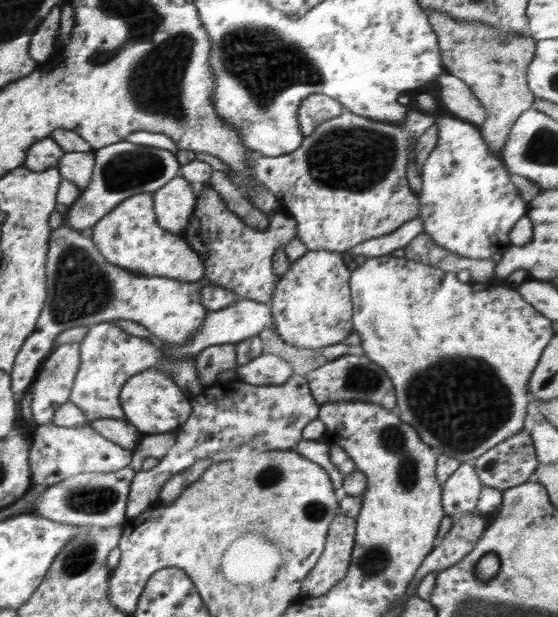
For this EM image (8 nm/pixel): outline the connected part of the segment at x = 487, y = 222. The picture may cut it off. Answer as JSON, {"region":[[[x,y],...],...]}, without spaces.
{"region":[[[447,114],[437,115],[434,124],[439,132],[437,145],[420,170],[422,187],[417,194],[420,202],[418,217],[423,222],[424,232],[441,248],[455,254],[474,259],[491,259],[495,252],[501,253],[510,245],[509,231],[520,218],[526,216],[528,205],[512,183],[504,162],[487,150],[479,126]]]}

